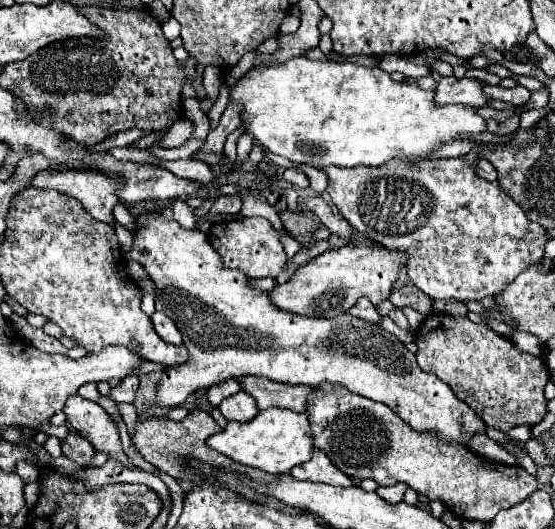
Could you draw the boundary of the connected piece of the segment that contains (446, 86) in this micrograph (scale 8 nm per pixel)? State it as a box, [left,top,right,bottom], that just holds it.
[433,73,489,107]

